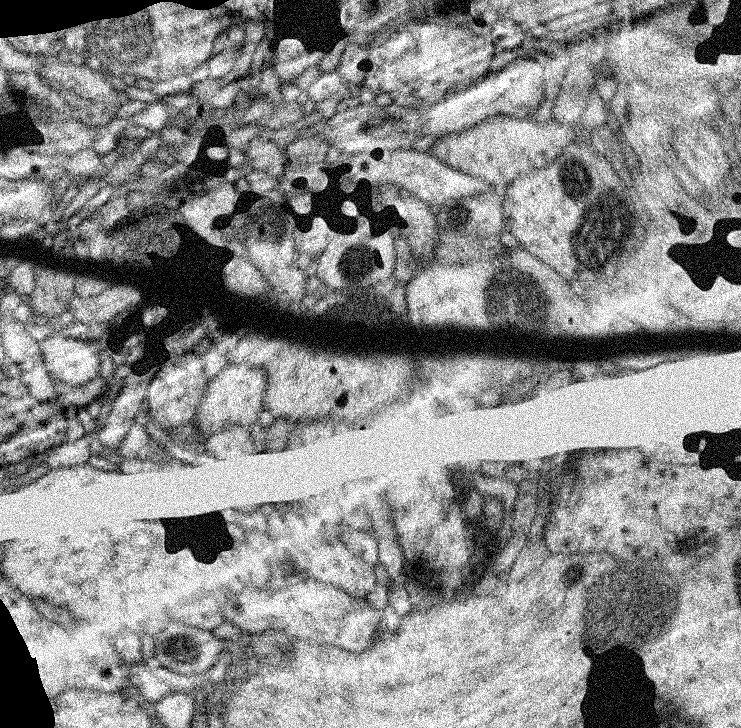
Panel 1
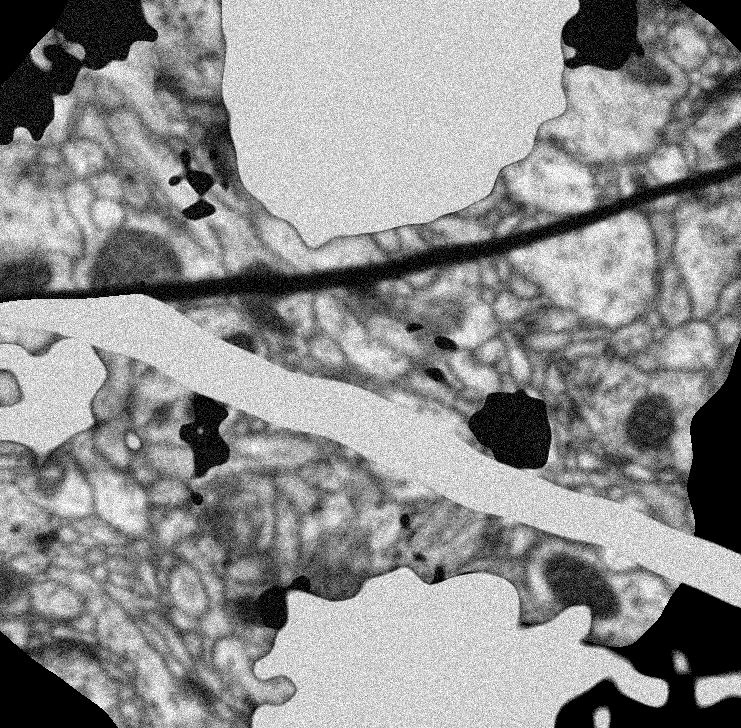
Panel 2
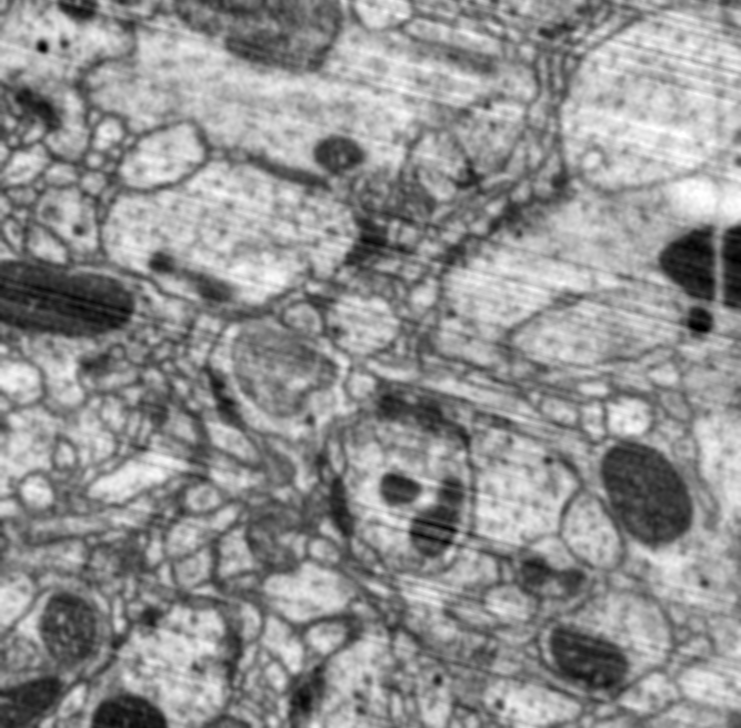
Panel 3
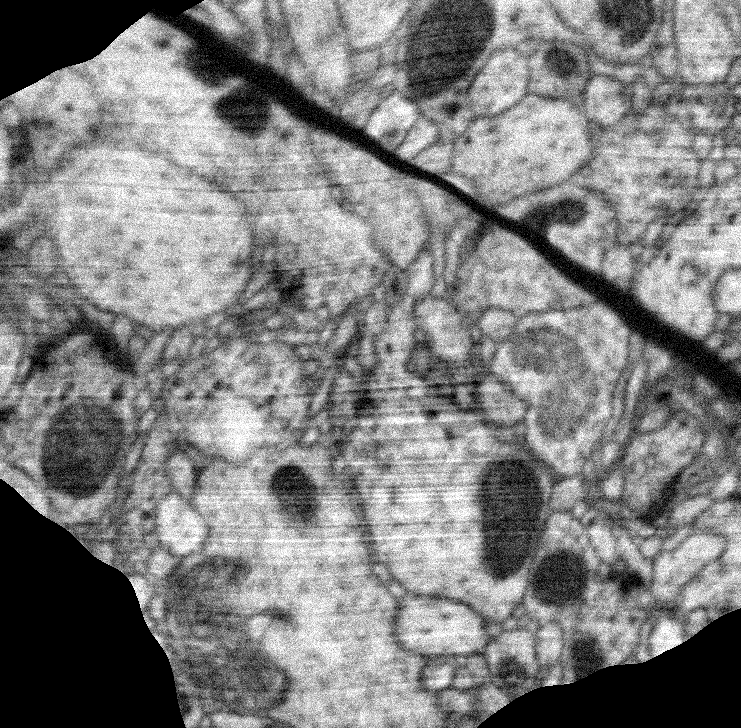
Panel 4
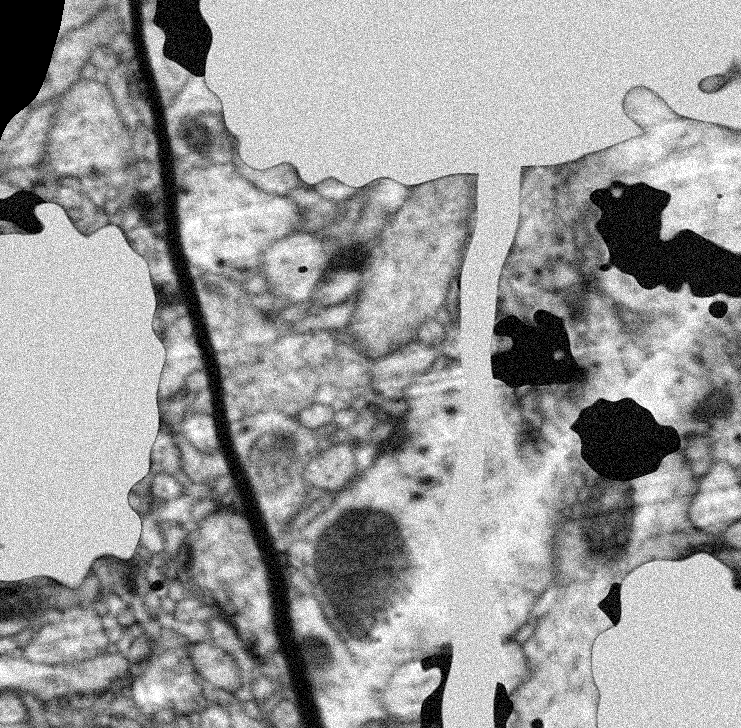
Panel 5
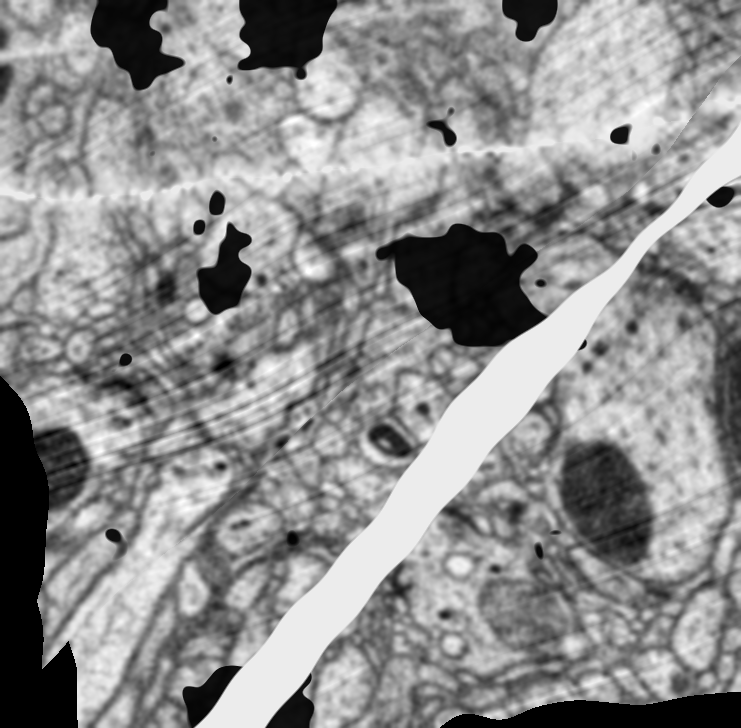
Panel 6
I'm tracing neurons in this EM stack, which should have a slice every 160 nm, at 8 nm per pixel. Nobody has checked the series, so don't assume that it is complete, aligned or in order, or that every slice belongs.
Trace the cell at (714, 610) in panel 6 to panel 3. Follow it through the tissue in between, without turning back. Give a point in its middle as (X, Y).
(160, 158)

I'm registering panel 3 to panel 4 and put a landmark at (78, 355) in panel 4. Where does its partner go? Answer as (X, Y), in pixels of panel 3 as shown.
(572, 2)

